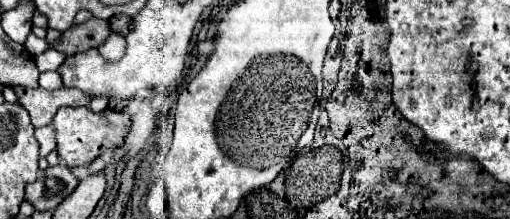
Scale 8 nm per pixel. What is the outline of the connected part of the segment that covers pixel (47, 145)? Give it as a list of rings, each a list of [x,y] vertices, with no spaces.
[[[52,125],[36,129],[36,139],[40,143],[40,155],[42,157],[46,157],[48,153],[56,151],[56,135],[54,135],[54,127]]]

